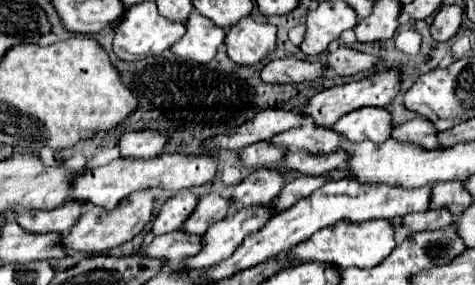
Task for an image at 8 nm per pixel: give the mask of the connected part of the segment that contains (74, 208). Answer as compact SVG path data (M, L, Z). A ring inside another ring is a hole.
M66 202L54 210L26 210L18 216L18 224L30 232L58 232L66 234L80 218L84 202Z

